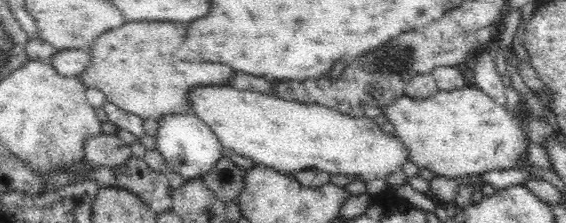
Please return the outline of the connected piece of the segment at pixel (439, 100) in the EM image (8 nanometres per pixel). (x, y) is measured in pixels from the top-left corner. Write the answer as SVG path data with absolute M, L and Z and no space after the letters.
M474 86L454 91L439 91L425 99L412 99L403 95L395 99L395 102L380 108L387 123L395 127L397 135L404 142L404 147L408 148L414 165L429 169L437 176L459 179L469 175L481 175L485 171L495 169L517 169L529 145L529 139L523 129L523 119L515 113L501 109L487 93Z

